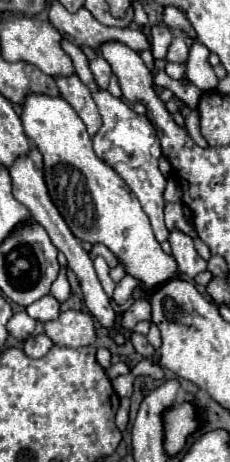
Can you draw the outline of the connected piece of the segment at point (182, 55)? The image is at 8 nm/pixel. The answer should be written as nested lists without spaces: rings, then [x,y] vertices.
[[[174,37],[170,47],[168,47],[168,61],[186,61],[188,59],[188,45],[184,43],[182,37]]]

